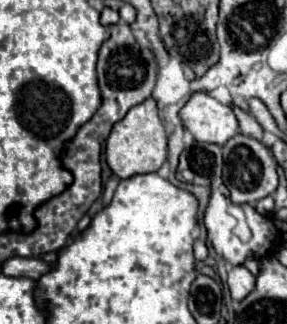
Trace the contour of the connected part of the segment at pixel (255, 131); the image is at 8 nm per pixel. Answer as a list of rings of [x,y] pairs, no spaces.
[[[232,106],[234,110],[234,116],[238,118],[238,124],[240,124],[240,132],[244,136],[250,136],[250,138],[256,138],[256,140],[262,140],[262,128],[260,124],[256,122],[256,118],[244,110],[240,110],[238,106]]]

